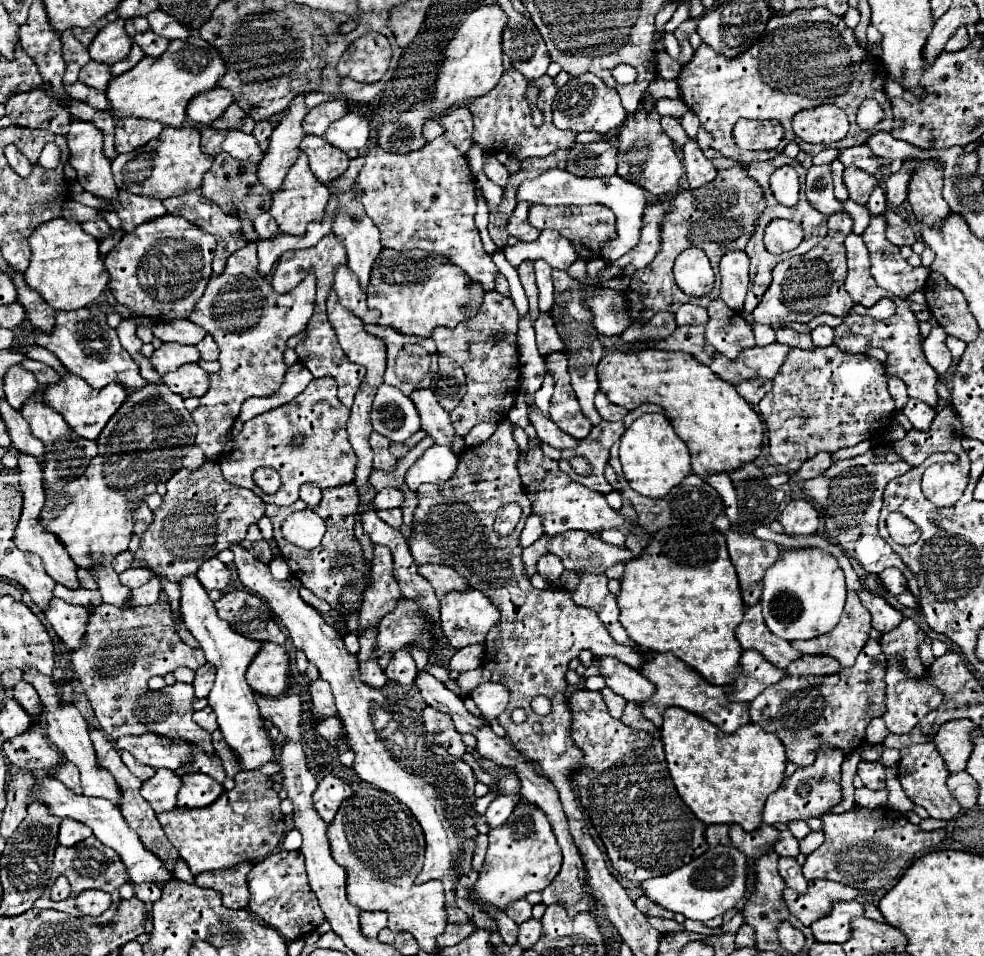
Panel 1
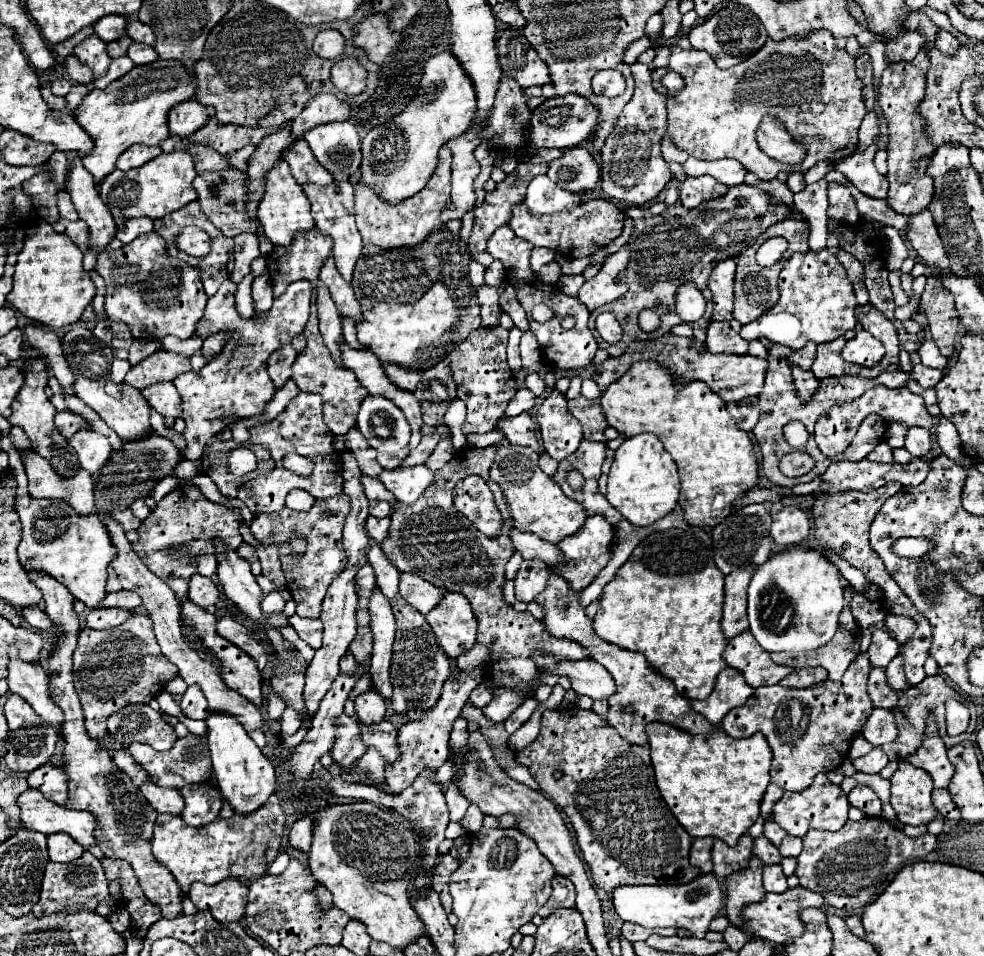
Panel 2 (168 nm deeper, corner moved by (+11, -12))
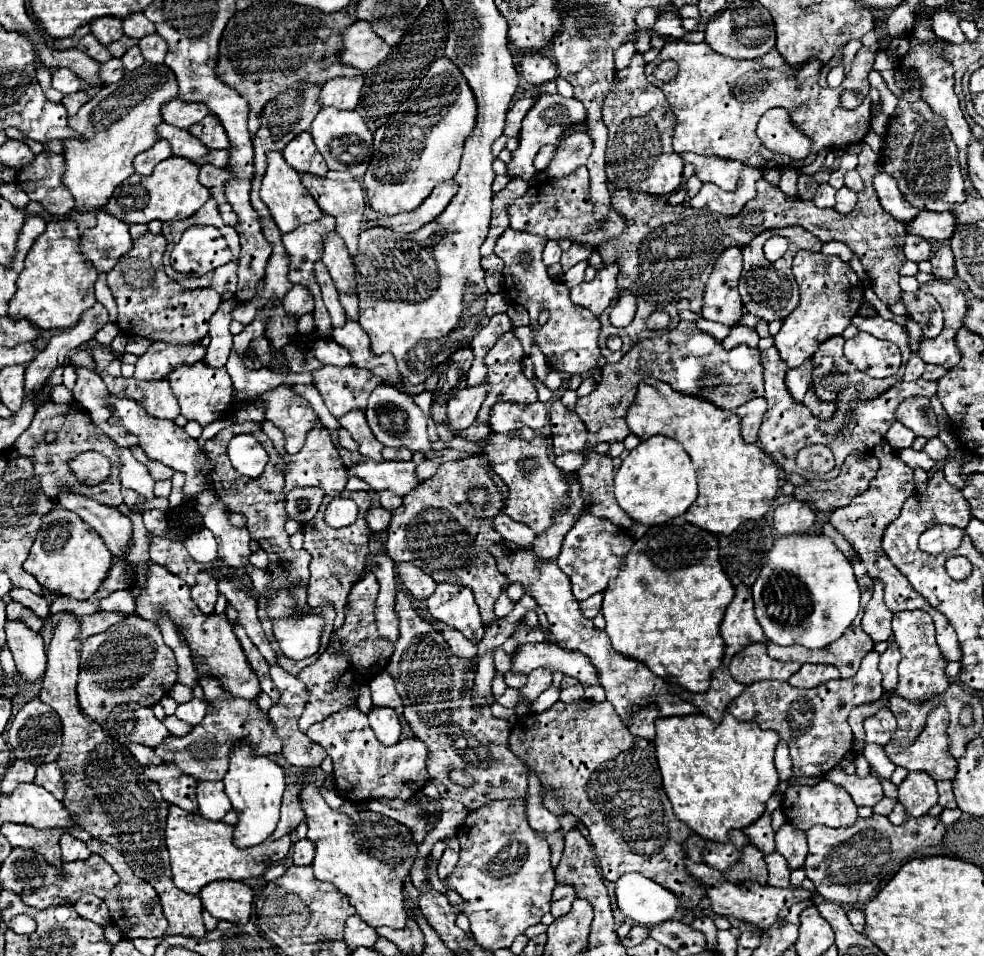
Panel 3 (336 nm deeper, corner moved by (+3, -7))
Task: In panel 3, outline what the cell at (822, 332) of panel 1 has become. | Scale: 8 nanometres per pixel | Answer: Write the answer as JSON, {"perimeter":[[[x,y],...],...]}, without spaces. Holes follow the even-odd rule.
{"perimeter":[[[805,360],[799,368],[793,368],[793,370],[787,372],[785,386],[789,388],[789,394],[791,394],[793,400],[803,402],[803,396],[811,386],[811,370],[813,370],[811,360]]]}

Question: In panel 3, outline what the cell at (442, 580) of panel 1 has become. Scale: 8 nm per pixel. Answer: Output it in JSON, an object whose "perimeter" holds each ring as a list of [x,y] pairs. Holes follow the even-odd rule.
{"perimeter":[[[399,564],[397,576],[399,576],[399,582],[405,586],[405,590],[417,600],[427,600],[437,586],[431,576],[427,576],[421,568],[413,564]]]}

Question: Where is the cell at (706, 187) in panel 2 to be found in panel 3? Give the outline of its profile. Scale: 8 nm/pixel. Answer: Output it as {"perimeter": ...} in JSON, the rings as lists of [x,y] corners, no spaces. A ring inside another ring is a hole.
{"perimeter":[[[745,166],[743,174],[741,174],[739,188],[735,192],[725,192],[715,184],[703,184],[699,194],[695,198],[691,198],[689,206],[693,206],[693,208],[709,208],[709,210],[719,212],[723,216],[739,216],[741,208],[749,200],[753,200],[753,196],[757,196],[755,182],[759,178],[761,178],[759,168]]]}

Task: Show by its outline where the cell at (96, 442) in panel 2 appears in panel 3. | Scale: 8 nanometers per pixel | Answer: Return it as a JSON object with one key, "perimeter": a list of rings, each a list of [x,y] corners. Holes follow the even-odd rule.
{"perimeter":[[[121,450],[121,468],[123,468],[121,484],[125,488],[131,488],[137,494],[145,496],[147,500],[151,500],[153,498],[155,480],[151,478],[147,466],[143,466],[139,460],[135,460],[129,450]]]}

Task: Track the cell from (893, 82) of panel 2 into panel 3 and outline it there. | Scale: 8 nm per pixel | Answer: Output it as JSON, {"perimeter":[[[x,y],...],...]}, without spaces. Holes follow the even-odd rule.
{"perimeter":[[[901,70],[895,72],[895,80],[899,88],[905,90],[905,96],[899,100],[885,134],[881,150],[883,172],[897,180],[899,190],[911,206],[931,212],[951,212],[955,204],[961,204],[967,198],[957,146],[953,144],[949,128],[945,128],[945,120],[919,98],[917,88],[911,90],[909,84],[901,80]]]}

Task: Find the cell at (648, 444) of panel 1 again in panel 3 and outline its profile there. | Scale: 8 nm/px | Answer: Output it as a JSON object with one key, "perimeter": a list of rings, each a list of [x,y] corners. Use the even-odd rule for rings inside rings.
{"perimeter":[[[653,436],[643,440],[629,452],[615,474],[615,498],[631,520],[647,526],[665,524],[681,516],[697,498],[695,466],[683,446],[667,436]]]}

